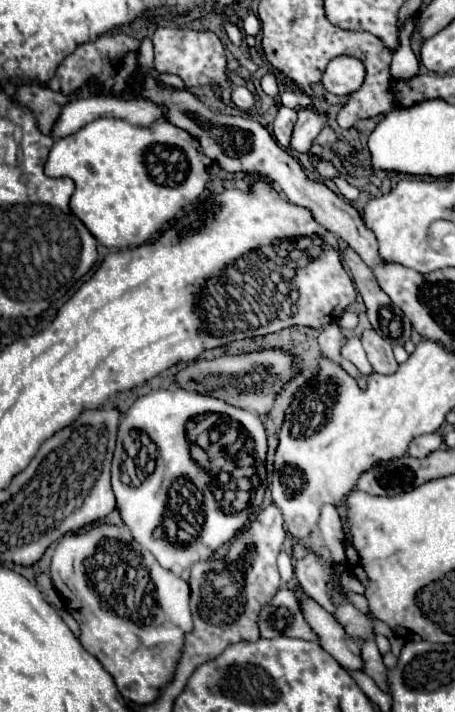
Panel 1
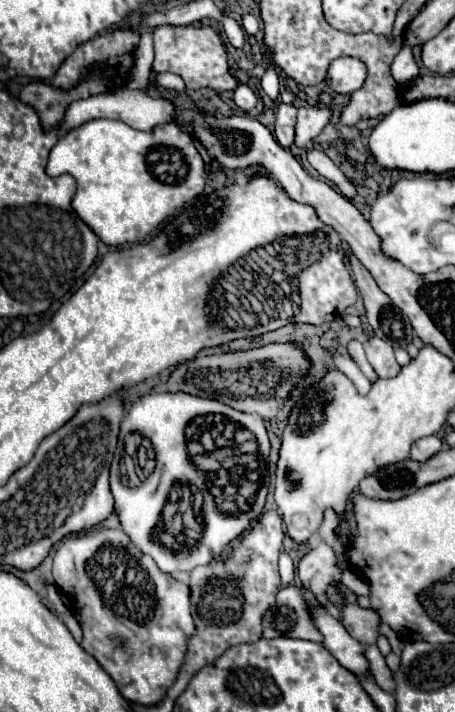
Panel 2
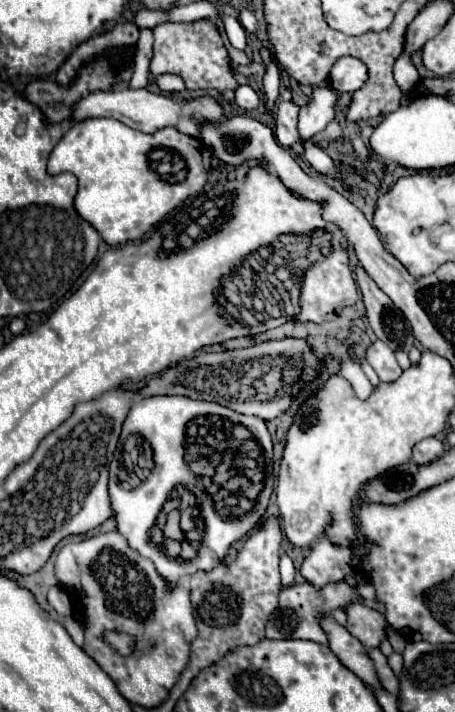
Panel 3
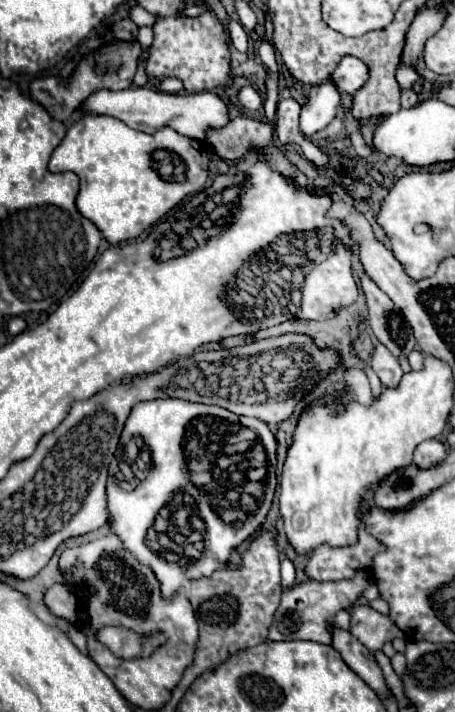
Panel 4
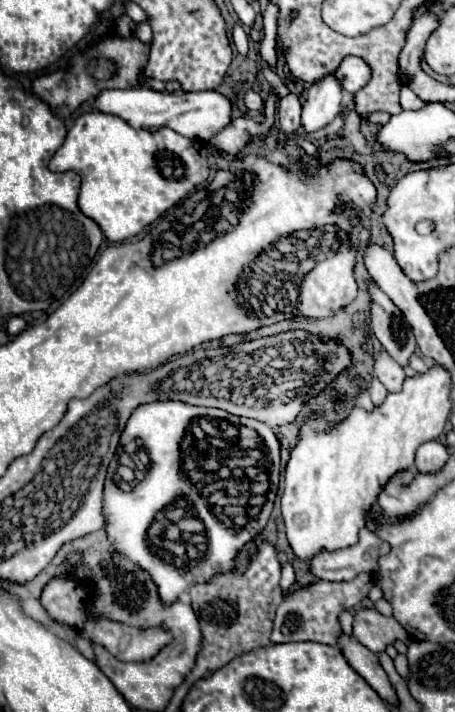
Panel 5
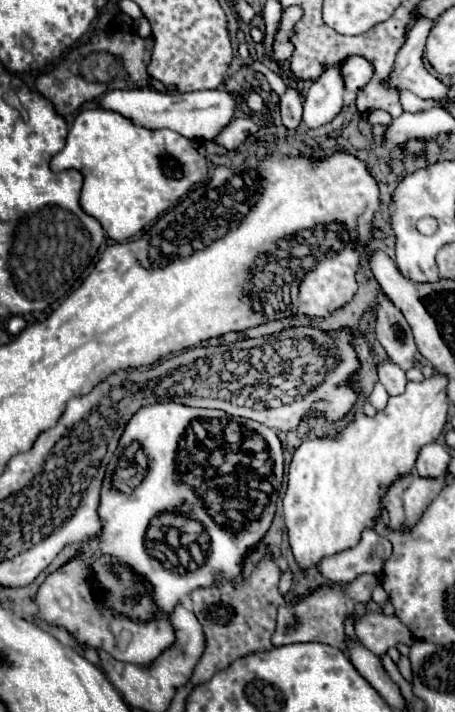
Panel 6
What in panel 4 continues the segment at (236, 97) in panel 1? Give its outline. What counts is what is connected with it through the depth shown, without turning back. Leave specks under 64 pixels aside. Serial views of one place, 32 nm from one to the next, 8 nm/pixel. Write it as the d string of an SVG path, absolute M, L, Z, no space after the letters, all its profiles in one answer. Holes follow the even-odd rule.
M252 86L242 88L240 94L238 94L238 98L240 98L240 102L244 104L244 108L248 108L248 110L258 110L258 108L262 108L262 98L258 96L258 92L256 92Z

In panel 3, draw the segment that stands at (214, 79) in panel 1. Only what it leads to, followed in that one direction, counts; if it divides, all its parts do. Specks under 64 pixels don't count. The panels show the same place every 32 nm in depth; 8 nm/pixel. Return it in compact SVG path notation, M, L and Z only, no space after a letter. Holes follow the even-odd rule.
M200 18L194 22L164 22L154 28L154 50L150 60L150 74L176 74L184 80L186 90L228 90L236 88L236 80L230 70L228 50L224 46L220 28L212 18Z

